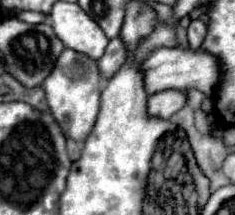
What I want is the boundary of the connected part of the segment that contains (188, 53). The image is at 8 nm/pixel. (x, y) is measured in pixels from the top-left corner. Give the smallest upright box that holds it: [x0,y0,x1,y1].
[139,48,219,96]

